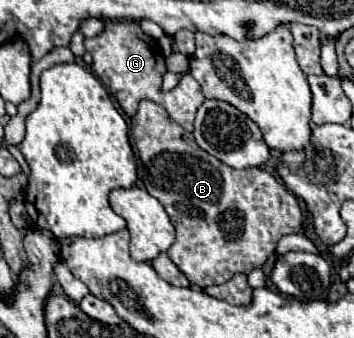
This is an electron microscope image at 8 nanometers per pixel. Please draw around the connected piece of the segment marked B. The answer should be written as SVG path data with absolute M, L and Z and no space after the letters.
M143 100L139 104L137 114L131 118L131 134L135 138L135 146L139 150L139 158L149 172L147 192L155 196L169 214L177 238L175 244L169 248L167 256L171 262L187 276L187 280L199 288L225 284L237 272L249 274L251 270L263 266L275 256L275 244L285 234L295 234L303 226L303 214L295 200L295 196L279 184L267 170L263 168L243 168L235 170L215 156L201 150L191 132L183 130L175 124L167 110L155 102Z

